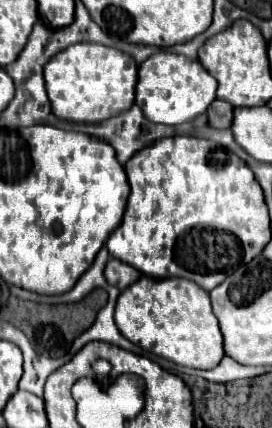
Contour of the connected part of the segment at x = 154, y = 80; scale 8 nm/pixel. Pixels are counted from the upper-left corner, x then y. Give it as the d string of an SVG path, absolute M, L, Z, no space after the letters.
M156 53L138 67L136 105L144 111L144 117L152 123L178 125L192 121L206 113L210 103L216 99L216 79L194 59L176 53Z

